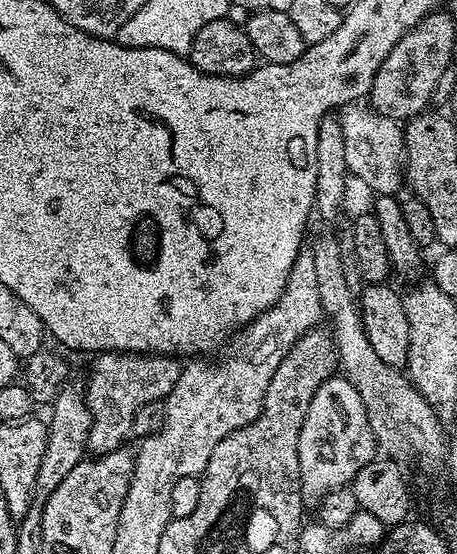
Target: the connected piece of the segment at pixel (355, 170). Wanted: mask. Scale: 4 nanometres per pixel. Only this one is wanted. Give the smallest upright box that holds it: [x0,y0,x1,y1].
[338,105,405,195]

